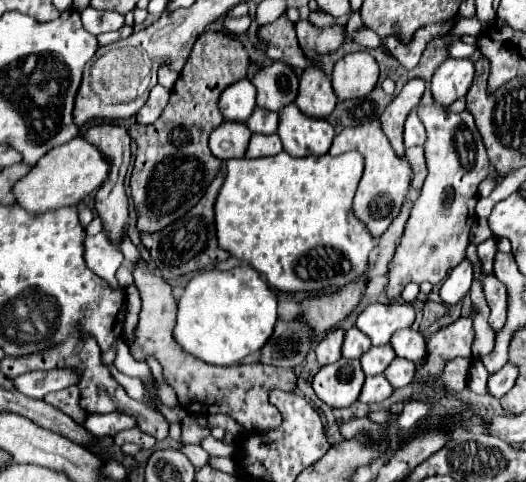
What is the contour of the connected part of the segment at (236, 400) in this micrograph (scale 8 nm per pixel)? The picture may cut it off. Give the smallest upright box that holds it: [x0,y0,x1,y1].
[129,262,297,432]

